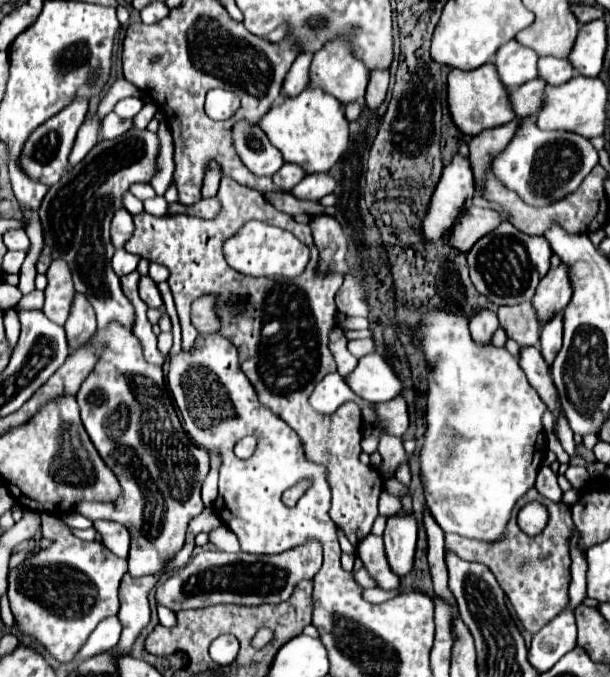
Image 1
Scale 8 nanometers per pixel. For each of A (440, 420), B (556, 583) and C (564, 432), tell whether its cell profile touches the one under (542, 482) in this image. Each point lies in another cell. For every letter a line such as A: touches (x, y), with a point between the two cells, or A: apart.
A: touches (536, 475)
B: touches (546, 496)
C: apart

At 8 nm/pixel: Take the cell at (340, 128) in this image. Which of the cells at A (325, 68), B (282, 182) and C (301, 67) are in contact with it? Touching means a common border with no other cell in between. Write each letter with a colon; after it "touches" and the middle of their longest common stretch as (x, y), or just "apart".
A: touches (327, 94)
B: touches (298, 165)
C: touches (294, 96)

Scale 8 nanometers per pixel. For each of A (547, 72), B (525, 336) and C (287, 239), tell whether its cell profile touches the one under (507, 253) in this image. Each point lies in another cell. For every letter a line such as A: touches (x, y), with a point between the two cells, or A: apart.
A: apart
B: touches (514, 304)
C: apart

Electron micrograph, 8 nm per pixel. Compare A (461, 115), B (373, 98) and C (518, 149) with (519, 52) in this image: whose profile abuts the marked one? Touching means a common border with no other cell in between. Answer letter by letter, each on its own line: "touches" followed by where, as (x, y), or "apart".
A: touches (499, 77)
B: apart
C: apart

